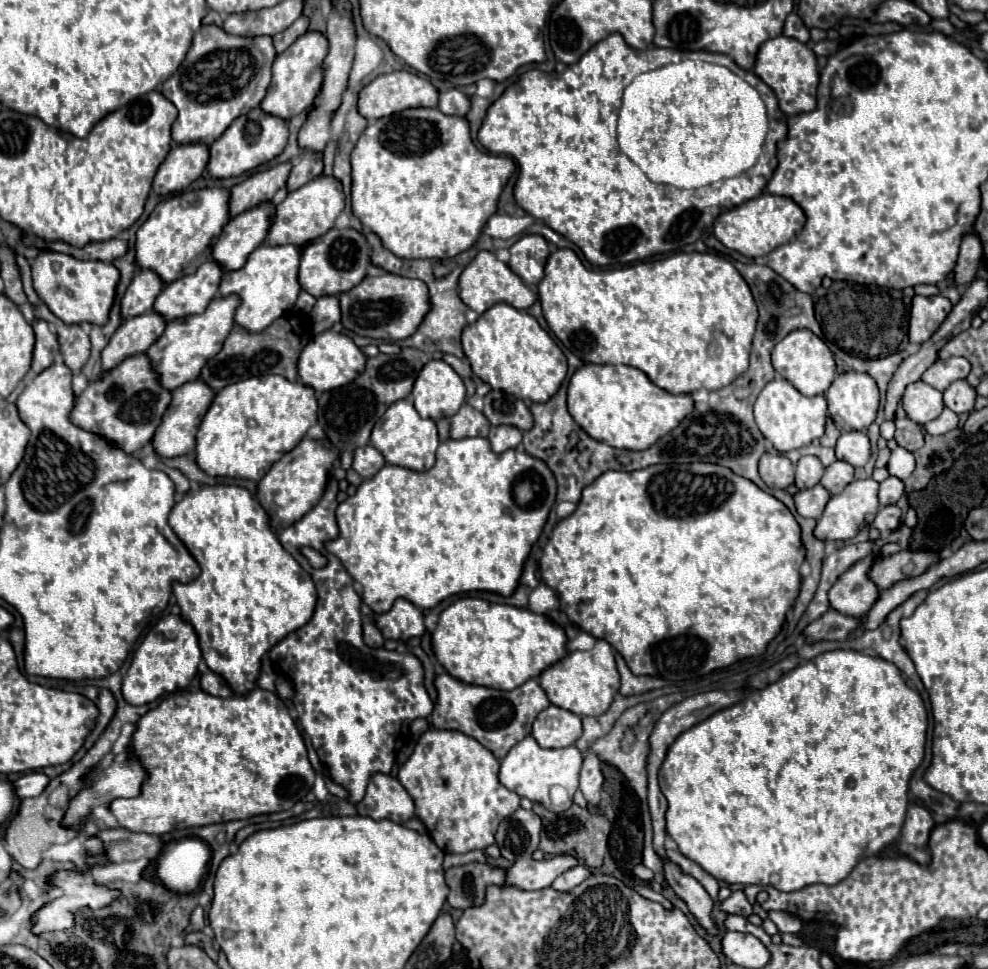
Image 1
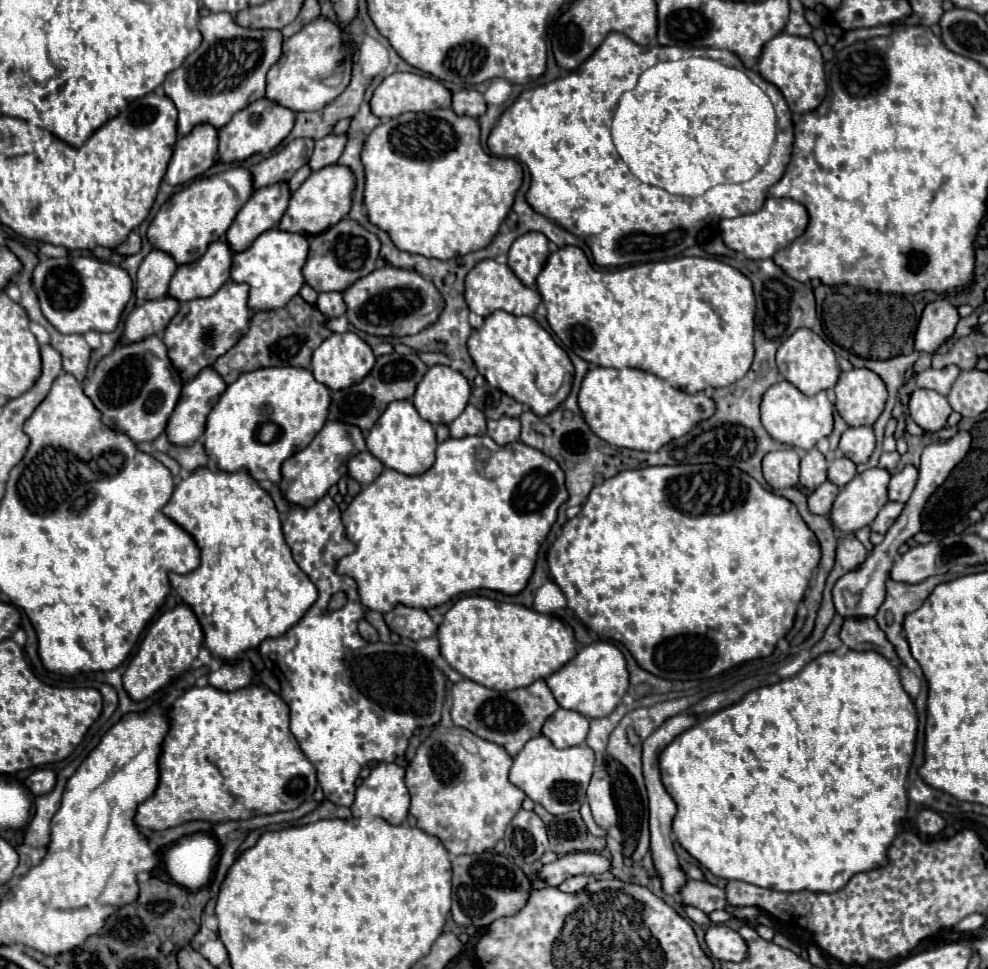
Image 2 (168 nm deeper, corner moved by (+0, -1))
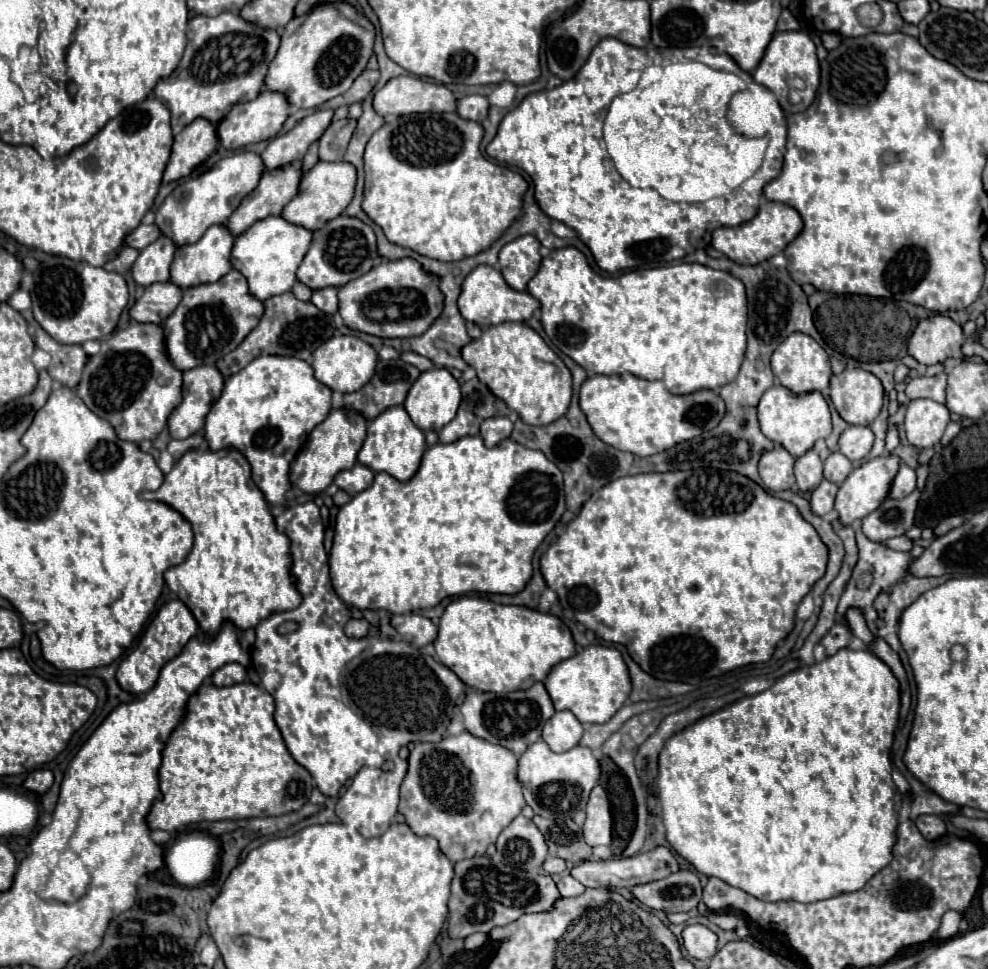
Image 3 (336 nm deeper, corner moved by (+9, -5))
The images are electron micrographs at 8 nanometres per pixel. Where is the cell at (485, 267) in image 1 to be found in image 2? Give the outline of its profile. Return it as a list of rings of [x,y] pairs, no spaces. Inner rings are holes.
[[[483,259],[465,279],[465,301],[469,309],[481,317],[489,317],[499,309],[513,315],[533,315],[541,303],[541,295],[535,289],[525,287],[507,265],[497,263],[495,259]]]

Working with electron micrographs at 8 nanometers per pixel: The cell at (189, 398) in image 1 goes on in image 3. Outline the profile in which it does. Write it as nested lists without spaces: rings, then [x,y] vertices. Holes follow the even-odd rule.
[[[214,365],[194,367],[184,373],[182,403],[168,417],[168,431],[172,439],[188,439],[200,433],[212,403],[220,397],[224,377]]]

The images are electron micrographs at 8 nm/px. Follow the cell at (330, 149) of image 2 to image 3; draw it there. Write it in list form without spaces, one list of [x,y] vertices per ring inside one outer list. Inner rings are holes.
[[[342,119],[332,123],[320,137],[320,161],[342,161],[356,121]]]

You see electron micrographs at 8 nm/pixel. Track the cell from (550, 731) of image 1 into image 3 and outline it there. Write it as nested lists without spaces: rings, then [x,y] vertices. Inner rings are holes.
[[[556,711],[542,729],[542,739],[554,753],[564,753],[578,745],[582,723],[570,711]]]

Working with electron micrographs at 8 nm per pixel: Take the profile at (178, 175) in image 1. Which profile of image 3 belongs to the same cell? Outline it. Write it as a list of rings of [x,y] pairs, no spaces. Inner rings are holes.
[[[196,119],[194,123],[186,125],[174,137],[172,155],[162,177],[164,183],[188,177],[194,171],[194,167],[198,167],[216,151],[216,145],[216,127],[206,119]]]

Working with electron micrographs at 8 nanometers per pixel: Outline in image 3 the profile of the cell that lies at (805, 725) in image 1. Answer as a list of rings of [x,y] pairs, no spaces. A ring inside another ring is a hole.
[[[840,649],[836,655],[826,657],[820,663],[796,669],[786,677],[778,679],[770,689],[738,699],[726,709],[698,719],[694,725],[682,729],[670,737],[660,751],[656,791],[662,811],[662,823],[666,825],[666,839],[678,855],[682,855],[698,873],[708,877],[718,877],[732,887],[738,887],[762,901],[782,901],[792,899],[800,903],[814,903],[820,899],[830,899],[840,893],[858,891],[892,859],[892,847],[896,843],[896,785],[892,781],[890,747],[894,739],[894,729],[898,725],[900,711],[900,691],[898,681],[890,667],[880,661],[870,651],[850,651]]]

